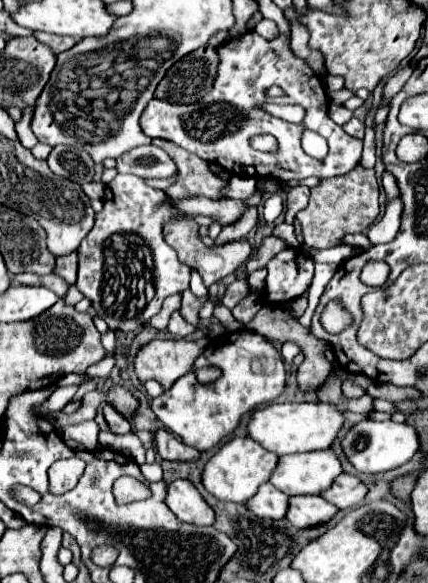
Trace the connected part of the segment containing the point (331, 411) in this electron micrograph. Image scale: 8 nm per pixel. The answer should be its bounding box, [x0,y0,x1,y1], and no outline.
[248,403,342,455]

